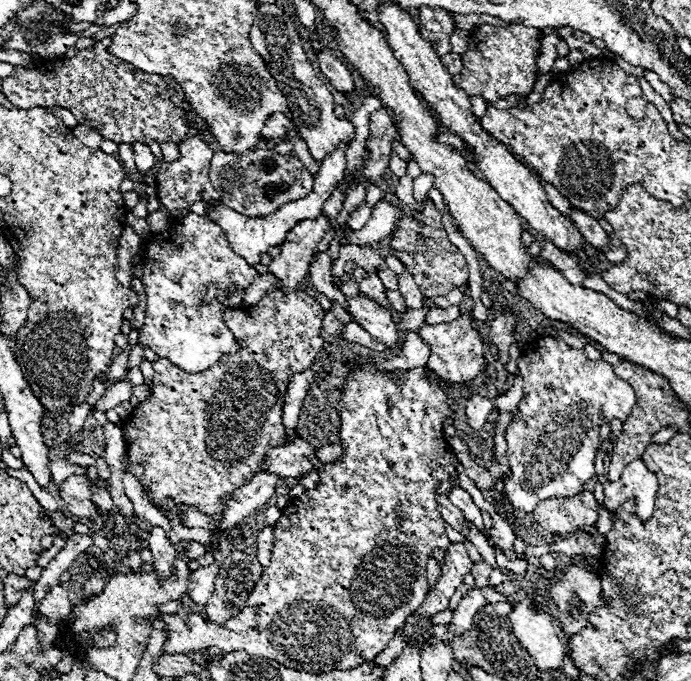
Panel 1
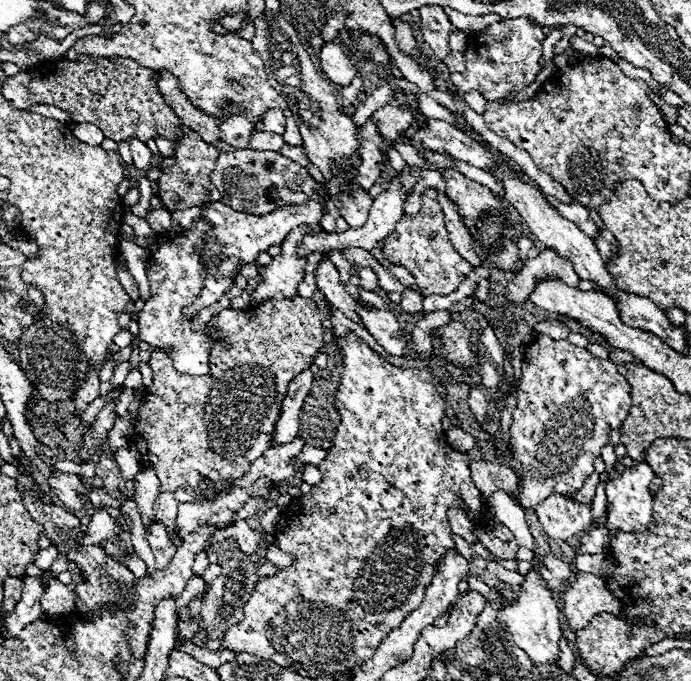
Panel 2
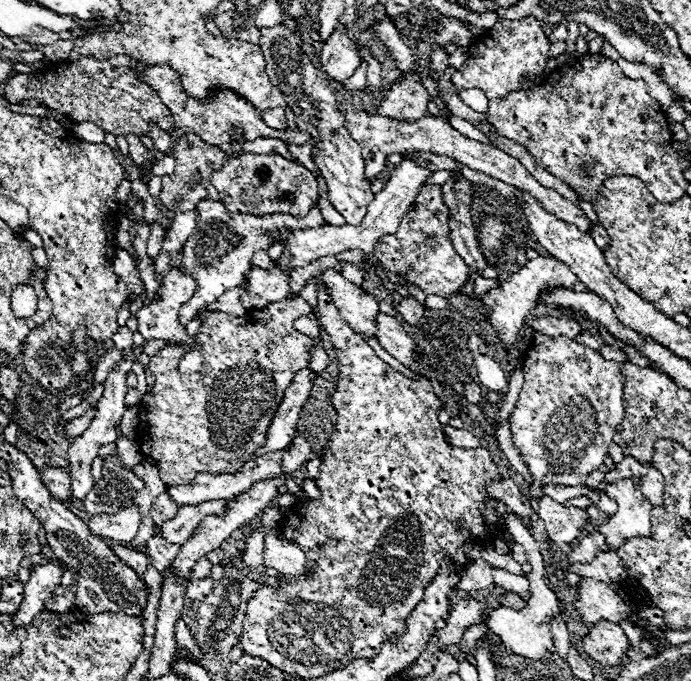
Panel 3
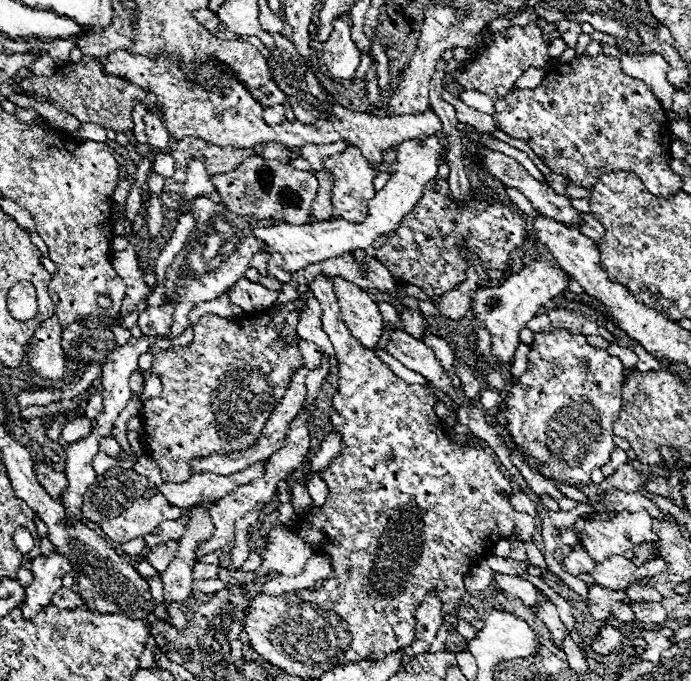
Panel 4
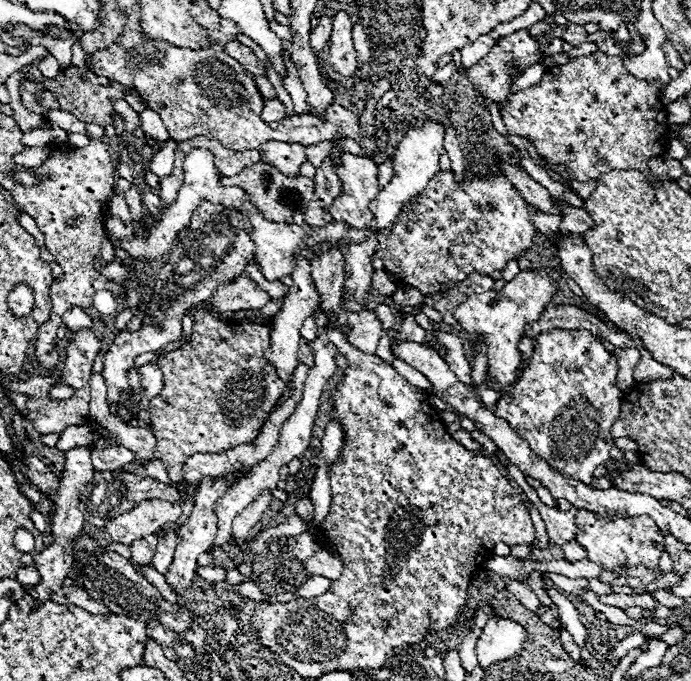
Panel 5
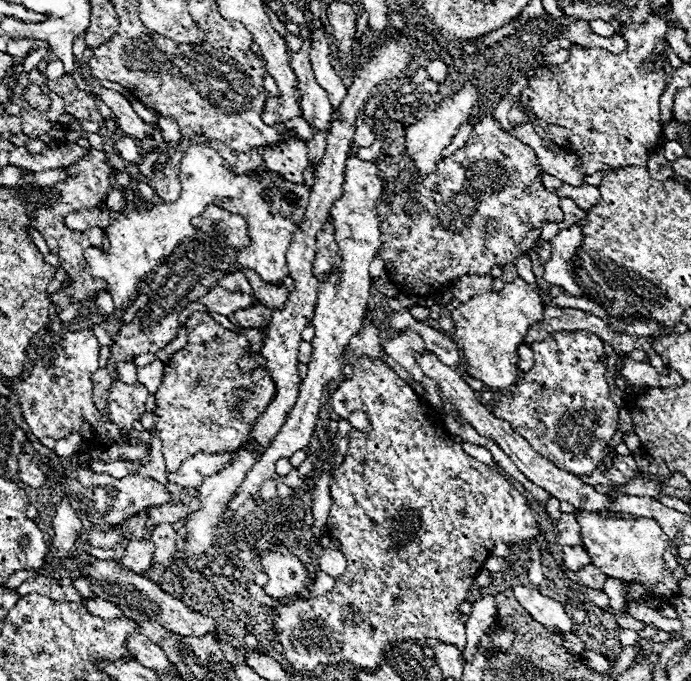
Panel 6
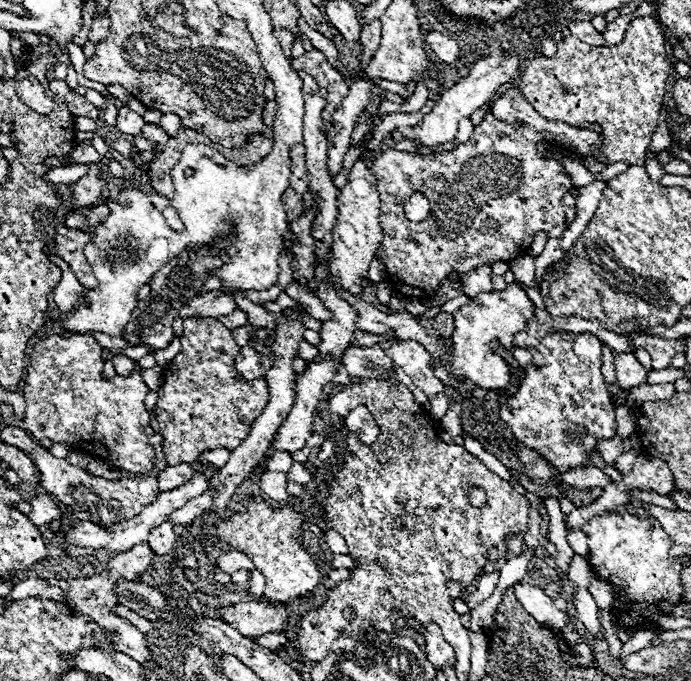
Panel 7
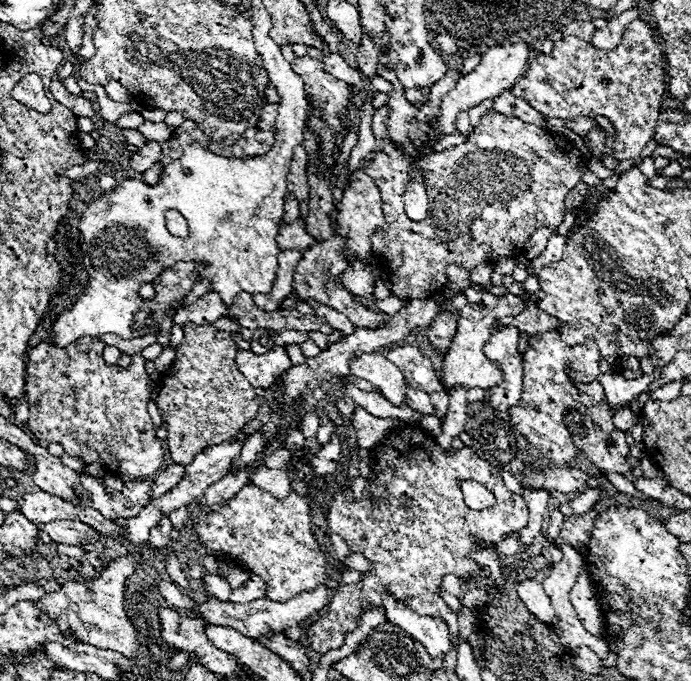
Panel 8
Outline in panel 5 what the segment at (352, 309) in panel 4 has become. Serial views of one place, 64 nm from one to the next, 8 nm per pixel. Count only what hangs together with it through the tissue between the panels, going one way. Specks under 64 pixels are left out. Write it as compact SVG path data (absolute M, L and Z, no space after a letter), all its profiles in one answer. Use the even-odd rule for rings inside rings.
M364 308L362 312L352 312L348 322L354 328L348 336L348 342L366 354L376 354L378 340L382 338L382 324L376 314Z

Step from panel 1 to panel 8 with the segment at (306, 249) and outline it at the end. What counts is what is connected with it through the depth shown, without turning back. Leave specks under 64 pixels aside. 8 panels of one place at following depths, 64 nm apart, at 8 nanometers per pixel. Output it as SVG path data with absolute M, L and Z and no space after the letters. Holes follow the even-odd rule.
M208 292L202 298L198 298L194 304L178 308L174 314L174 324L184 326L188 322L194 322L198 326L206 326L226 316L226 312L228 308L220 302L220 296L216 292Z

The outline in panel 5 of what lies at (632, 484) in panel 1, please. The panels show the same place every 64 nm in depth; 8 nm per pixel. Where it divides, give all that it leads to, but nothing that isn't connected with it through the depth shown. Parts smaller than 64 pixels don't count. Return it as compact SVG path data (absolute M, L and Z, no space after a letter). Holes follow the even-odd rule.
M580 509L575 518L578 544L588 552L588 558L604 570L618 570L622 564L646 566L650 570L658 568L660 554L664 552L664 536L660 528L648 516L628 516L606 520L592 512Z

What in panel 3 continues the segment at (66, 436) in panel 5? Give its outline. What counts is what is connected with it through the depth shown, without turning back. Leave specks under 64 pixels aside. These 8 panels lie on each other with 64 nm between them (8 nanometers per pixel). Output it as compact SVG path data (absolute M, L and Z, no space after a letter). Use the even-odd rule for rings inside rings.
M94 404L90 410L86 410L80 418L70 420L70 422L66 424L66 436L68 436L68 438L76 438L76 436L80 436L80 434L88 428L88 424L92 422L94 412L96 412L96 404Z

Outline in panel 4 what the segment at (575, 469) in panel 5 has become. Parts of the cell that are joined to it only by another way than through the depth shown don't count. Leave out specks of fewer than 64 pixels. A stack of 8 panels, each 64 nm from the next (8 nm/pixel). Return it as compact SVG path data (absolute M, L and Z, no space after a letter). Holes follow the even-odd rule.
M552 330L534 334L528 368L502 406L514 442L542 466L546 478L588 486L592 470L604 466L614 450L612 426L620 416L620 402L622 362L588 344L584 334Z

